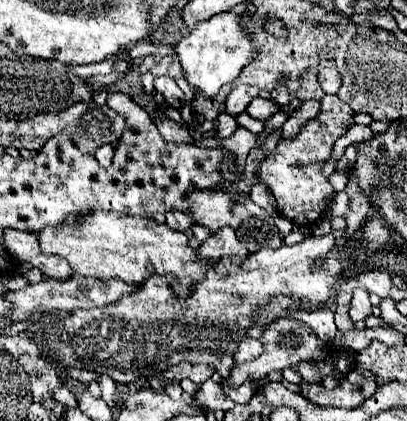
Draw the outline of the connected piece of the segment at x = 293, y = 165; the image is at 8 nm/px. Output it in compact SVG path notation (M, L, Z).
M326 94L320 104L320 114L310 120L296 138L280 140L276 150L262 162L258 174L260 182L272 190L278 204L278 212L290 218L296 226L312 226L326 216L326 210L334 200L336 192L330 180L322 174L322 168L332 156L334 142L344 136L344 132L354 124L354 110L338 96Z

